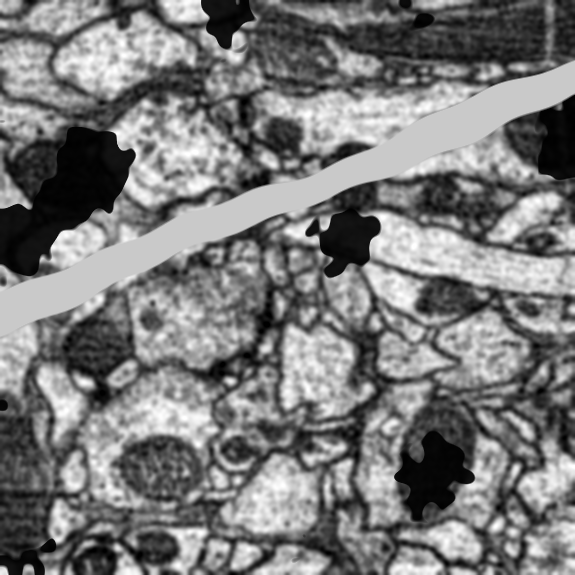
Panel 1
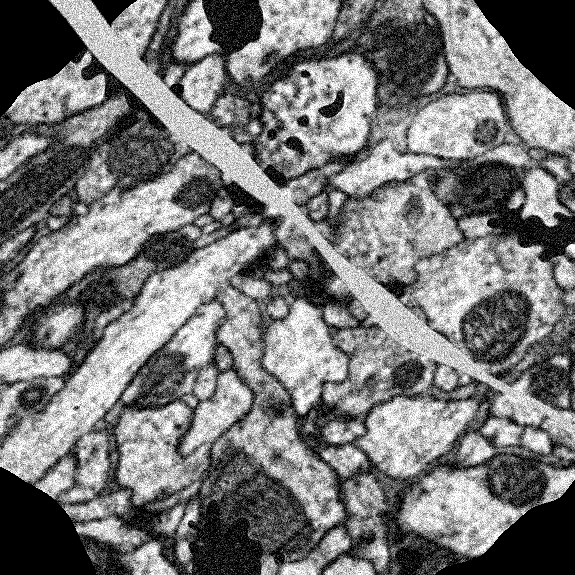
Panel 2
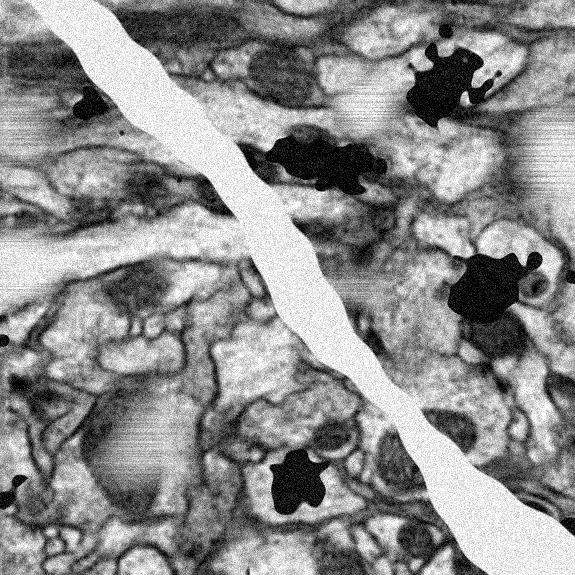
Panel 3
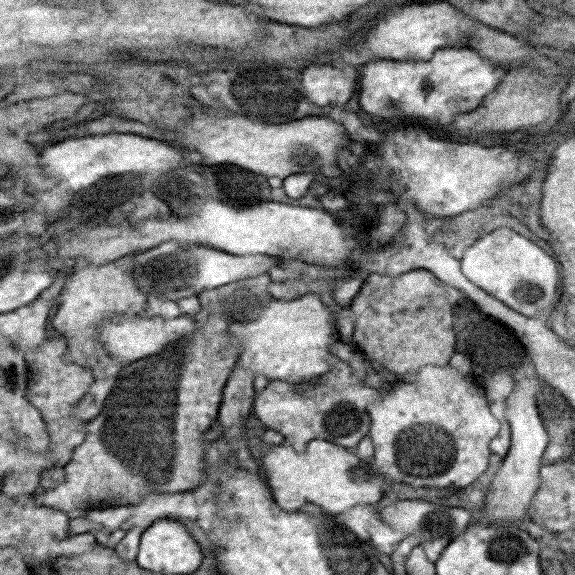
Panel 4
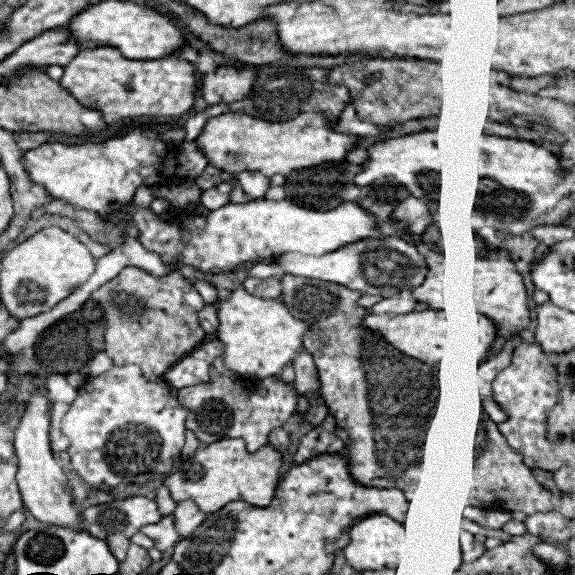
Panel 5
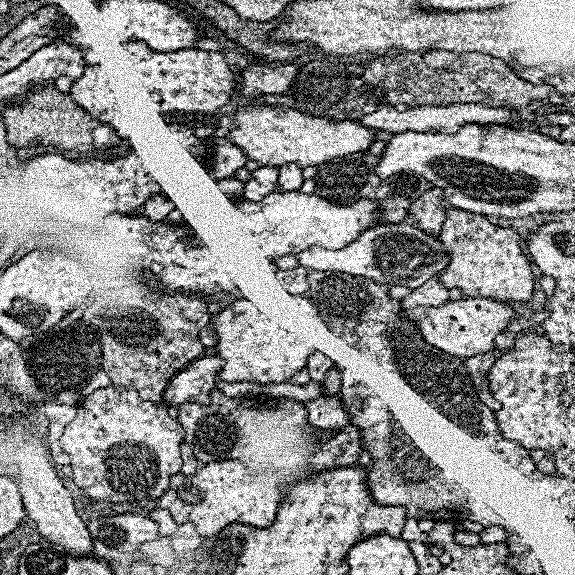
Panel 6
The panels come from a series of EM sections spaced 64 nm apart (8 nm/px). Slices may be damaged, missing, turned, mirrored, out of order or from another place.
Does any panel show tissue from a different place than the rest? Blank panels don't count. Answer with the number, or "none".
none

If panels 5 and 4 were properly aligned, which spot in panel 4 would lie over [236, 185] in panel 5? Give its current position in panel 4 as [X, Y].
[311, 188]

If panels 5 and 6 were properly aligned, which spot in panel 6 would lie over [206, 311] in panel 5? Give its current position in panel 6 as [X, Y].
[210, 326]

